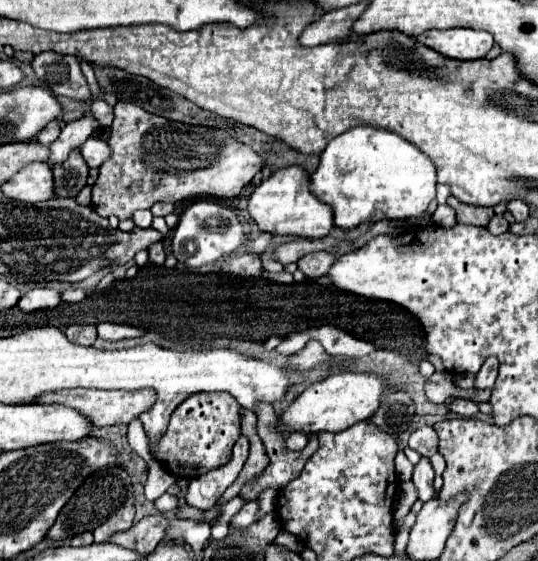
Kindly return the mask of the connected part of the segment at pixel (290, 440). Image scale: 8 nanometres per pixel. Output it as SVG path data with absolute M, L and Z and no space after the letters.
M290 434L288 438L286 438L286 446L290 448L290 450L296 450L296 452L300 452L300 450L303 450L308 443L308 435L306 434Z

